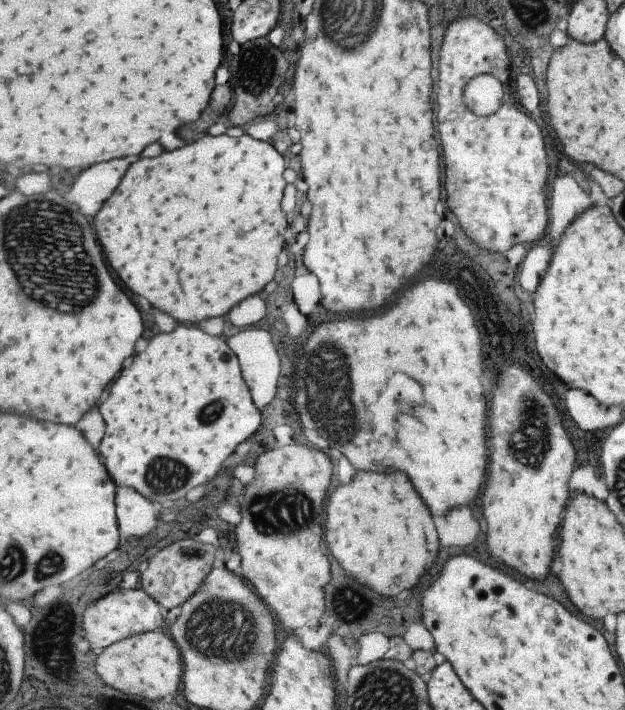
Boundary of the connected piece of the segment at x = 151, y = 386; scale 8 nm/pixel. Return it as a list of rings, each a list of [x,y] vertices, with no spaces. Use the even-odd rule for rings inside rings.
[[[179,326],[173,334],[159,334],[151,340],[149,348],[145,350],[145,354],[139,354],[135,356],[135,362],[129,370],[125,370],[119,380],[115,382],[113,386],[113,392],[111,392],[111,398],[101,404],[101,412],[105,416],[105,422],[107,422],[107,434],[103,438],[103,444],[101,444],[101,454],[103,454],[103,460],[107,462],[107,470],[111,470],[111,478],[115,478],[117,486],[123,486],[123,488],[133,488],[137,492],[141,492],[145,498],[149,498],[151,502],[157,502],[157,504],[169,504],[169,502],[179,502],[183,500],[191,490],[211,482],[219,470],[223,468],[225,460],[231,458],[237,448],[247,442],[253,432],[257,432],[261,428],[261,412],[259,408],[255,406],[253,398],[251,398],[251,390],[247,386],[247,382],[243,380],[241,376],[241,364],[239,364],[239,358],[235,356],[235,352],[227,346],[225,340],[221,338],[215,338],[215,336],[209,336],[207,332],[195,328],[195,326]]]

